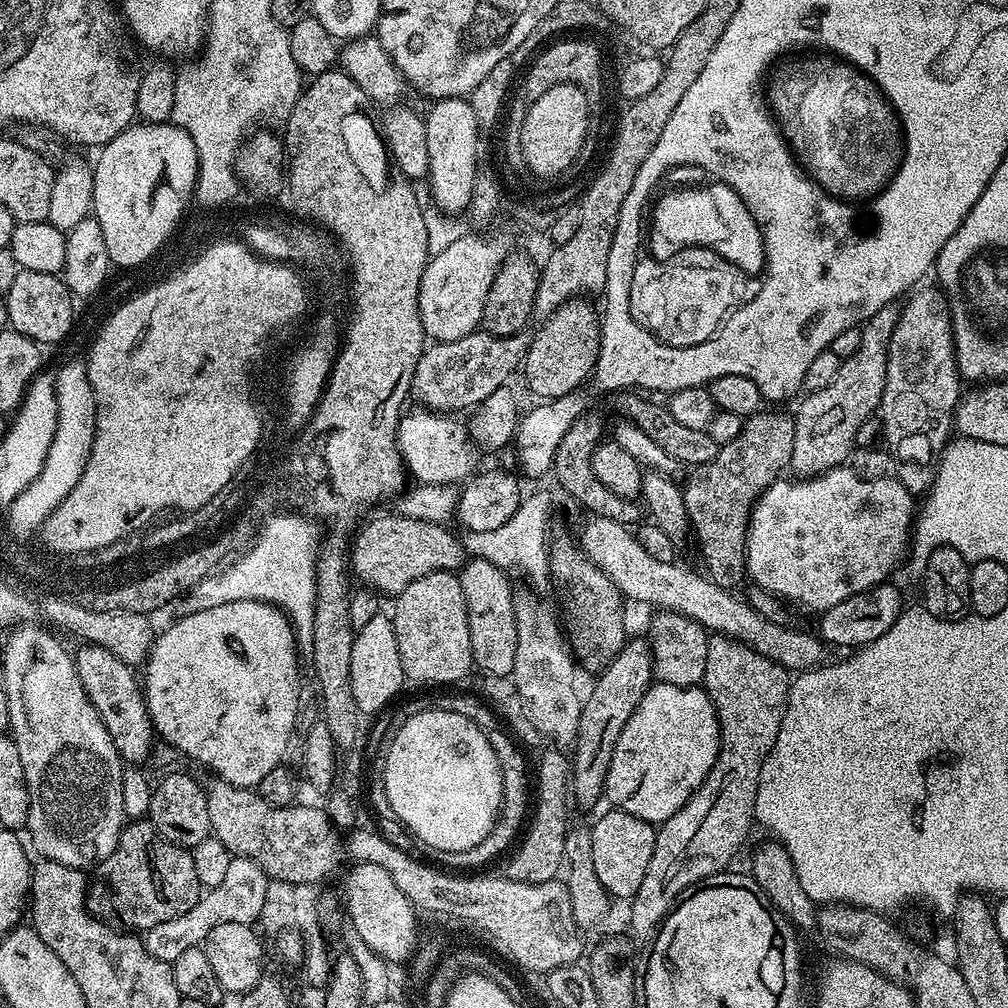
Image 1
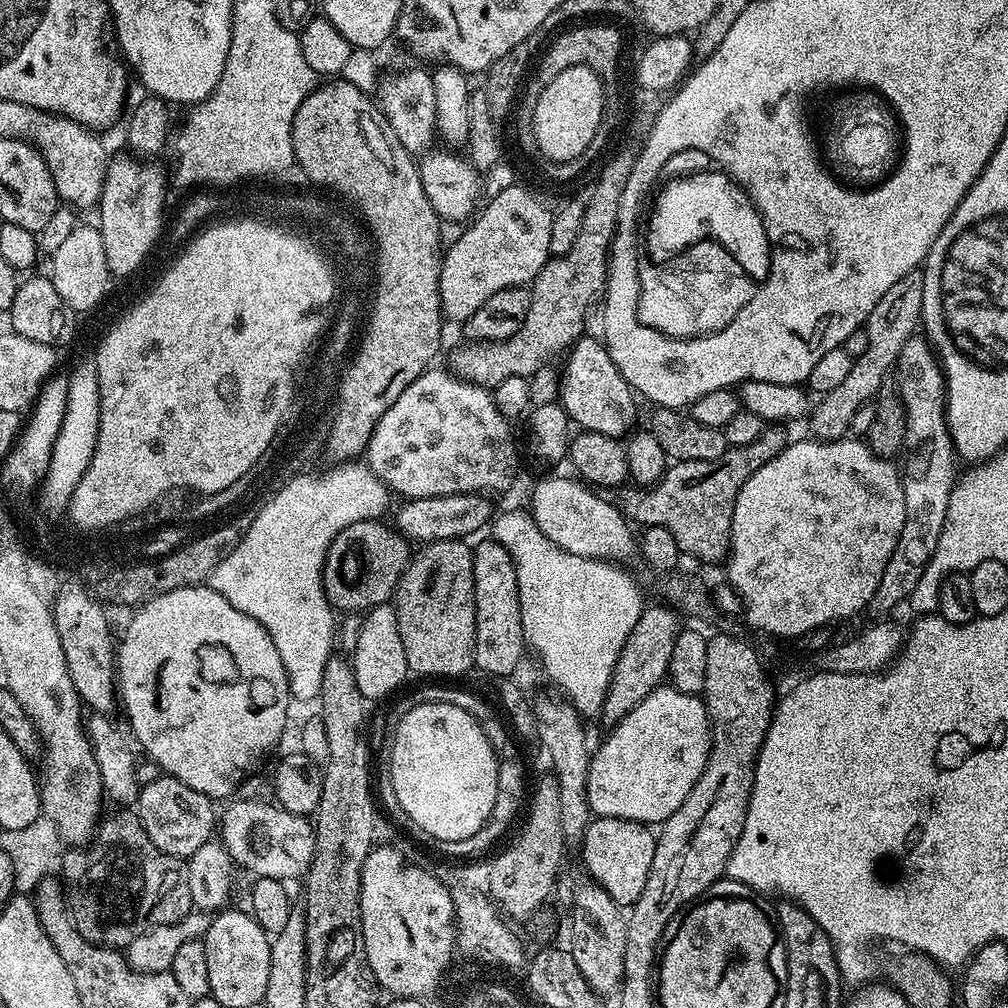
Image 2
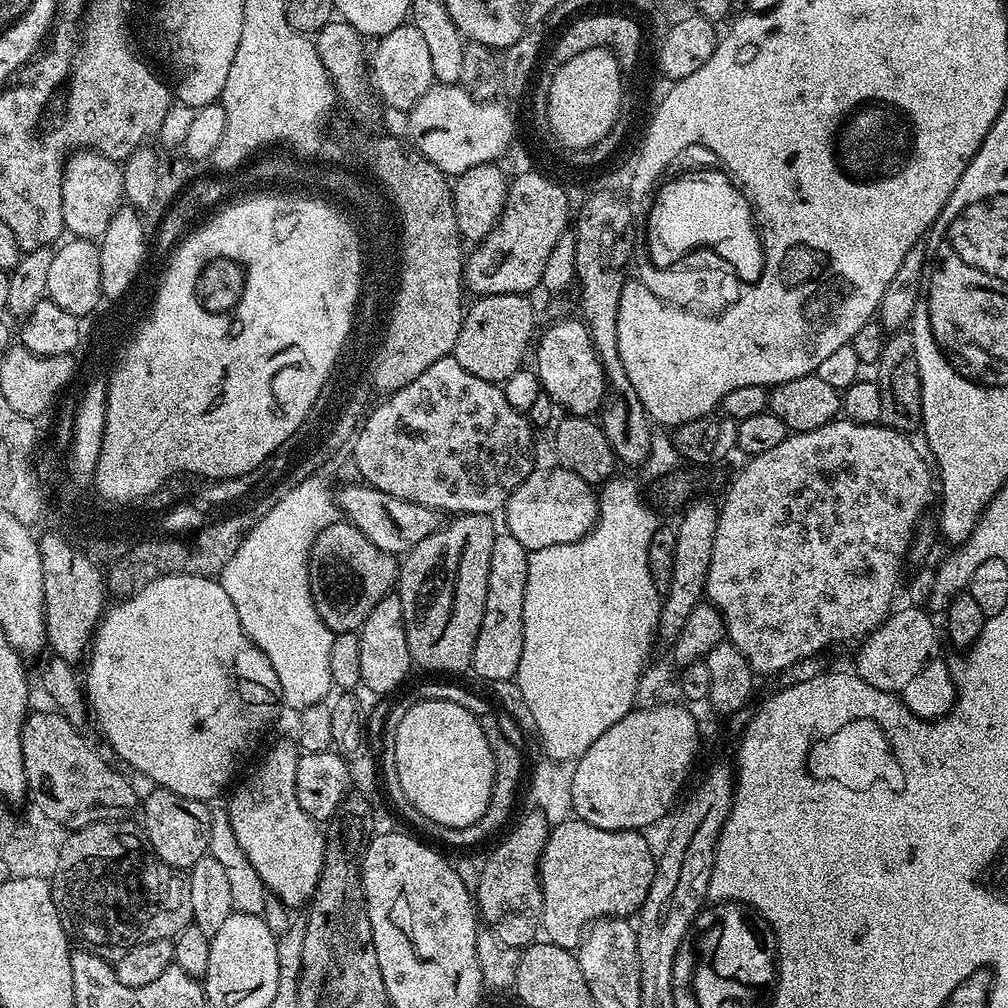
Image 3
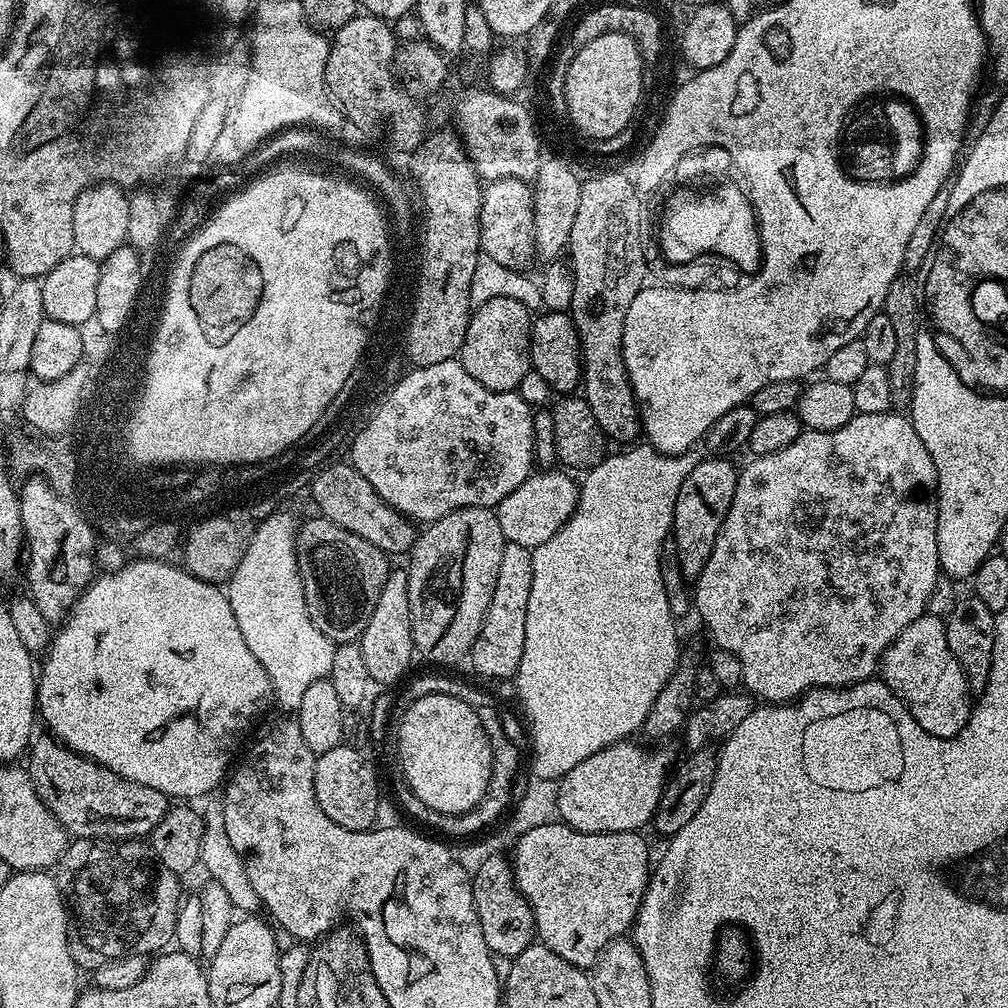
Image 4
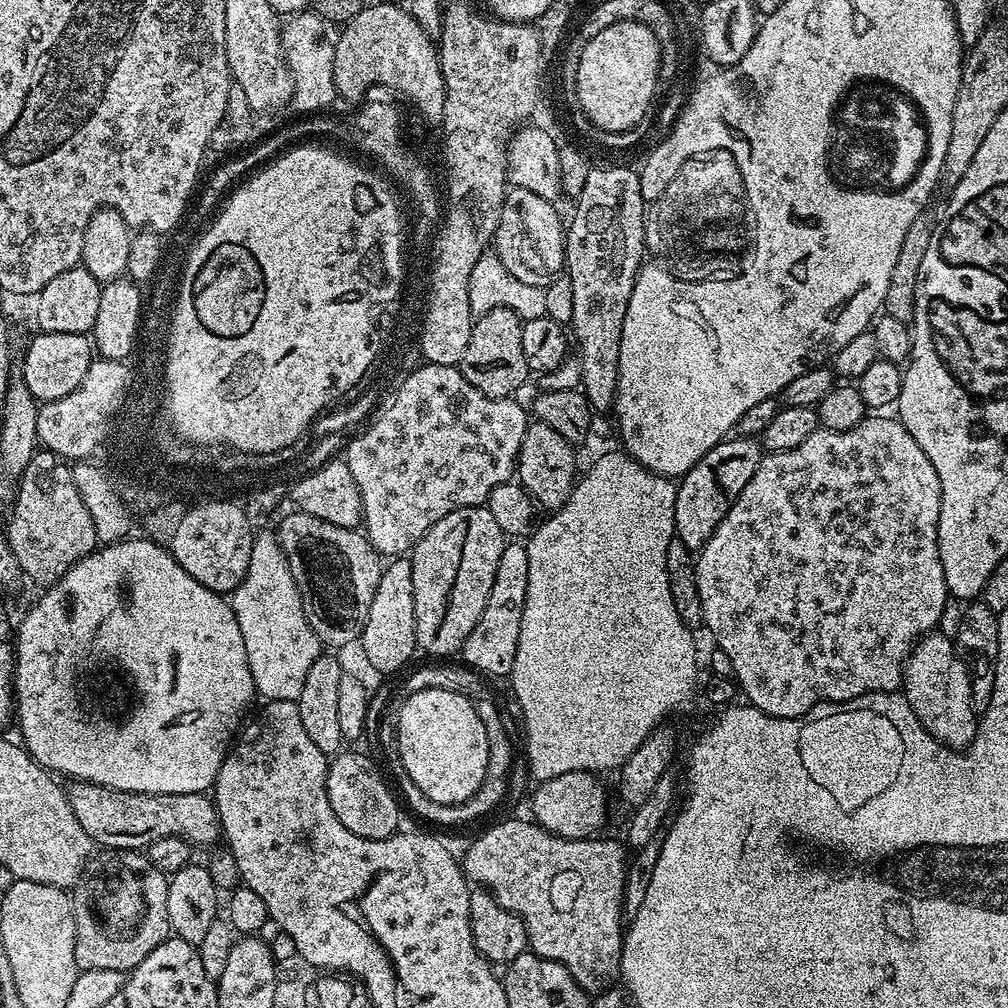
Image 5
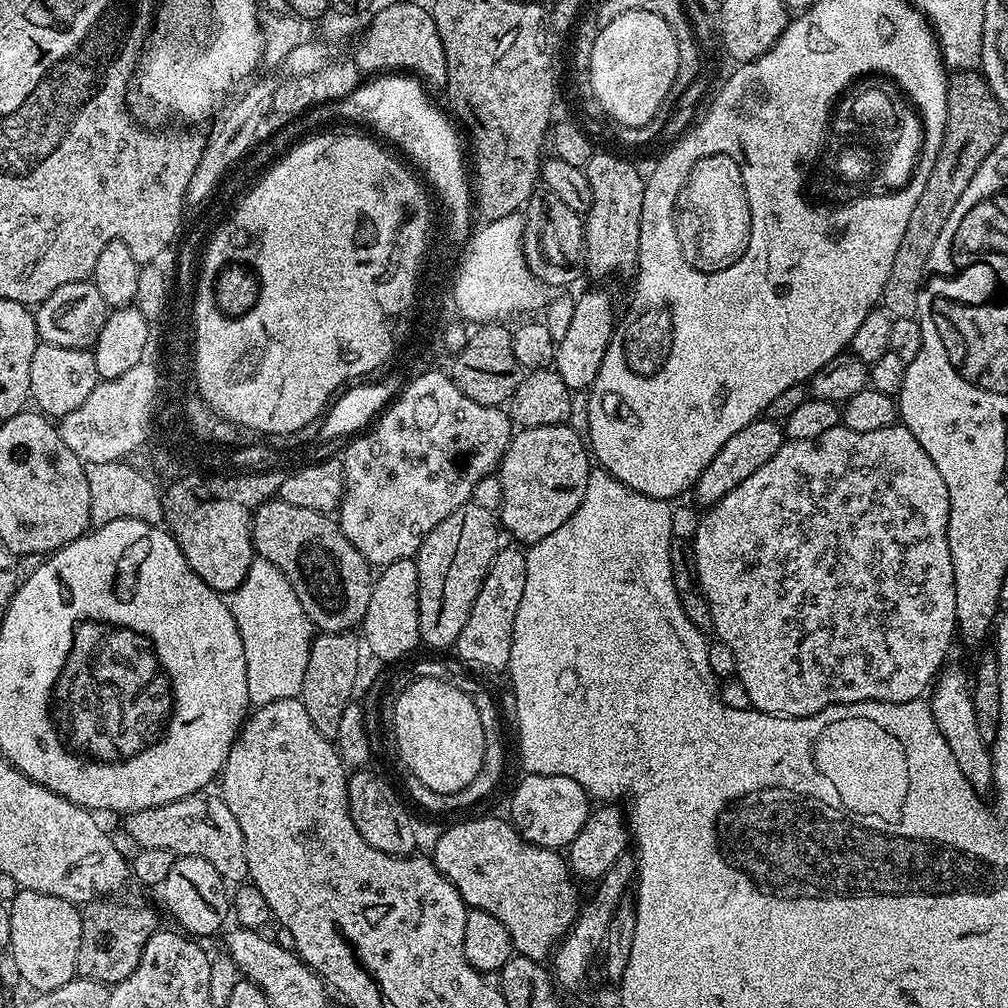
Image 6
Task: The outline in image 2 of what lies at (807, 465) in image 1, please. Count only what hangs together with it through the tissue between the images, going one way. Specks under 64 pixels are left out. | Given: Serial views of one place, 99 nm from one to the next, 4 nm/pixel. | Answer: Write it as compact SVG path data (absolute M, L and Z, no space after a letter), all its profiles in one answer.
M917 270L898 278L894 286L885 288L881 296L877 296L874 310L868 312L868 319L862 326L866 330L866 354L852 361L850 375L834 390L823 393L819 397L820 405L813 407L810 412L812 420L811 435L817 440L838 440L849 435L850 418L858 414L863 404L875 401L881 384L885 383L884 376L896 367L896 359L900 356L902 346L917 335L921 327L922 314L922 282L923 271Z

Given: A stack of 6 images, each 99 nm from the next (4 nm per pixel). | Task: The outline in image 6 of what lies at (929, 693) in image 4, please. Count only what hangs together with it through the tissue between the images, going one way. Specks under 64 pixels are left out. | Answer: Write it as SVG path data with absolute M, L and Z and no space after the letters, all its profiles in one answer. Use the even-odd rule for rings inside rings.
M945 667L937 675L930 692L930 720L940 739L950 746L950 754L958 762L958 770L970 782L970 786L981 798L993 791L994 766L989 741L982 738L978 731L978 718L974 718L973 689L970 676L960 668ZM936 688L936 689L935 689ZM937 728L937 729L936 729Z

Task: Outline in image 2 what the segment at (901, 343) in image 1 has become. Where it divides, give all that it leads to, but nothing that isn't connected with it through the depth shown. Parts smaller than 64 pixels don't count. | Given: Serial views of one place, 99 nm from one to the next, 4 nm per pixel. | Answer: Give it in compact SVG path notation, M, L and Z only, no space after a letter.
M913 338L906 342L906 346L902 346L900 356L896 359L895 376L894 388L902 402L906 418L902 449L906 519L894 554L890 556L886 570L882 572L882 580L875 591L875 597L868 603L866 614L872 620L885 619L912 591L917 591L921 574L938 544L952 486L958 476L958 472L952 469L954 449L948 436L944 373L941 372L940 362L927 339Z

